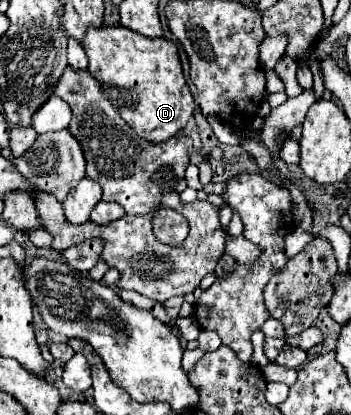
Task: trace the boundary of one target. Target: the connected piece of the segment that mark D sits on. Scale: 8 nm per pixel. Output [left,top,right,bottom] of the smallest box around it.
[82,25,194,143]

